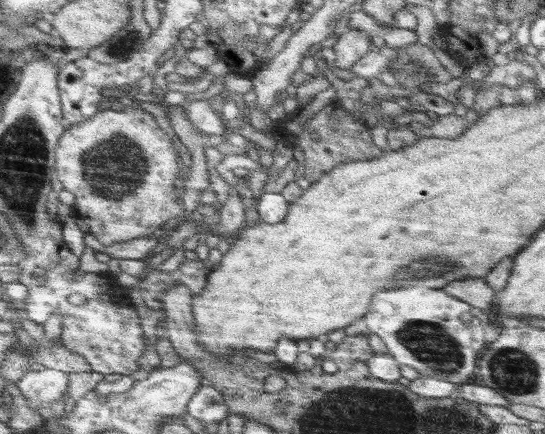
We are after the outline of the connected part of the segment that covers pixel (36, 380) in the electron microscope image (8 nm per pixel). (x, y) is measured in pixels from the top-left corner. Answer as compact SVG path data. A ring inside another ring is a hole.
M45 368L27 371L16 385L28 401L28 405L35 410L37 407L55 404L59 398L65 397L69 381L66 372Z

